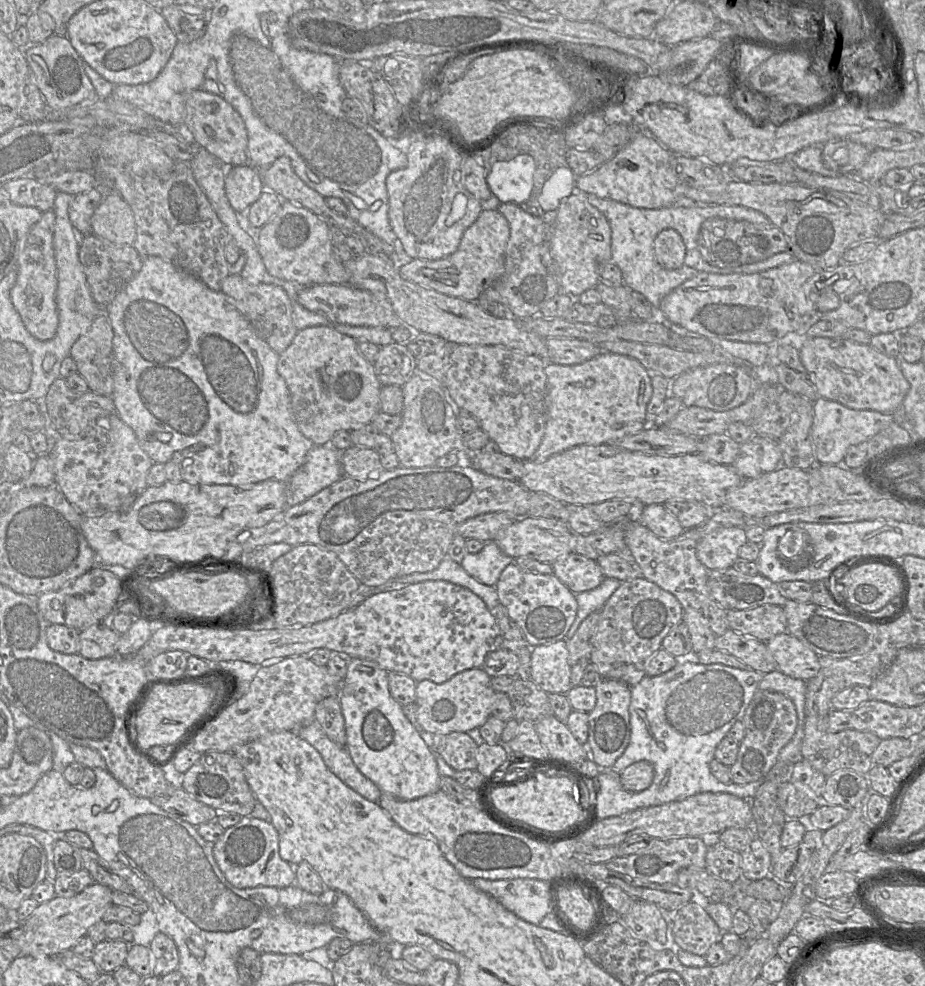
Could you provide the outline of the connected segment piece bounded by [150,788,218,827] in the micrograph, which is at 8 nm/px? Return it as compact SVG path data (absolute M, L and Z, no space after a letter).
M183 788L173 790L172 794L155 796L151 802L177 818L197 827L203 823L214 822L218 812L196 800Z

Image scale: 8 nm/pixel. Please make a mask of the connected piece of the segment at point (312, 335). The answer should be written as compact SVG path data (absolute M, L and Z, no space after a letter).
M315 326L298 331L289 347L279 354L277 371L289 389L292 414L300 432L315 446L329 445L337 432L359 429L381 412L382 384L374 365L362 356L354 338L335 329Z

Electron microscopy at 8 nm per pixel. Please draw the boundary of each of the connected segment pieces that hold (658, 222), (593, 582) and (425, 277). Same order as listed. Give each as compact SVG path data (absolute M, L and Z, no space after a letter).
M589 193L589 203L601 211L607 218L611 228L611 260L620 268L624 285L630 291L641 293L654 307L654 319L667 322L660 313L659 307L662 299L675 288L689 280L688 269L680 268L668 270L663 268L654 256L654 241L664 229L672 228L683 238L686 246L684 265L696 269L698 272L728 274L732 269L761 264L770 259L745 264L736 267L717 267L708 263L698 248L698 233L702 223L710 218L724 218L744 220L756 224L769 224L771 221L762 212L739 205L672 205L656 209L638 208L616 200L599 198Z
M572 552L552 563L553 574L574 594L596 588L605 578L596 560Z
M484 209L465 230L454 253L438 260L404 260L398 264L398 271L407 281L448 296L475 302L485 289L504 273L505 250L509 236L509 223L498 209Z

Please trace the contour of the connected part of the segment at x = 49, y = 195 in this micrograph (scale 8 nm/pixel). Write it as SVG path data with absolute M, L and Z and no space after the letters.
M21 177L5 182L3 191L9 199L21 206L30 206L46 212L53 209L57 191L48 183L34 177Z

